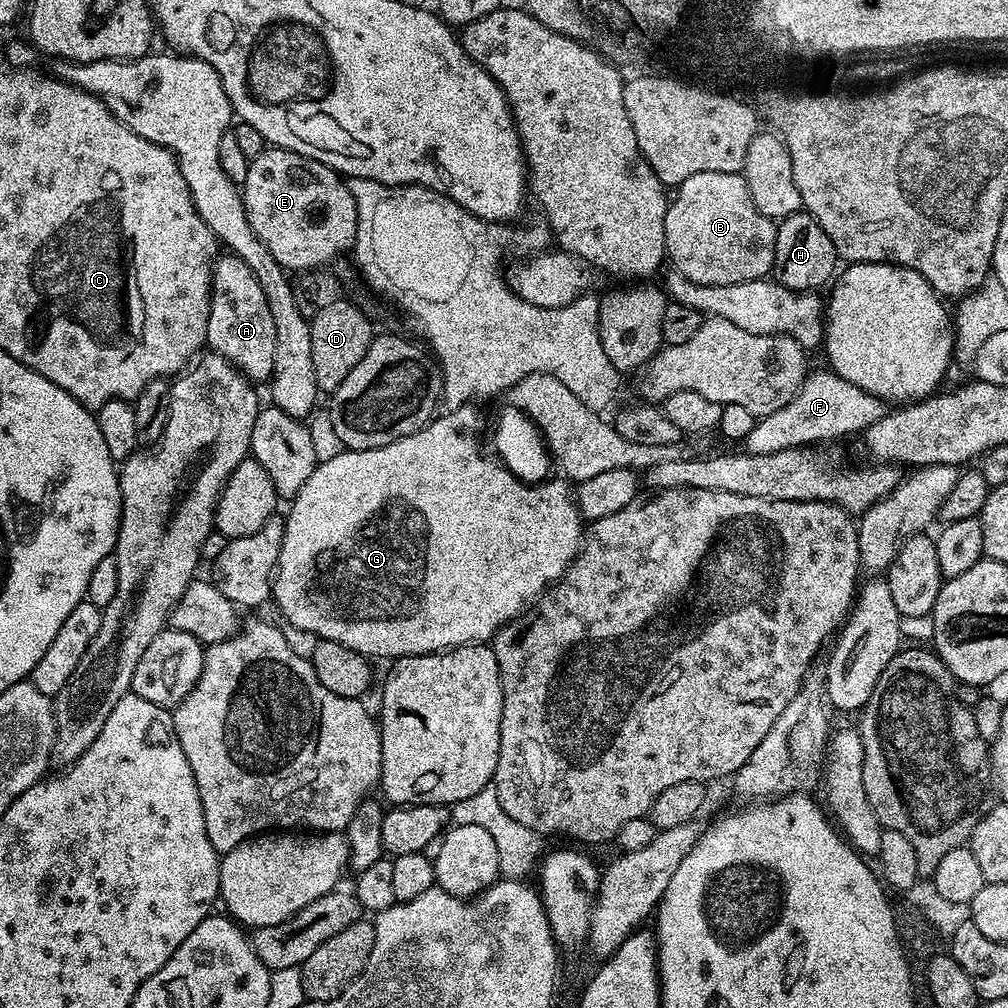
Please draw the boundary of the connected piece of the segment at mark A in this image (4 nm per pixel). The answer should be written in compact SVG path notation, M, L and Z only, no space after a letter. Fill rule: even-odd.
M231 254L221 255L212 265L212 301L206 344L215 355L226 358L249 380L267 381L271 377L276 345L274 314L270 312L270 302L266 302L258 278L254 278L254 270L250 270L242 258Z

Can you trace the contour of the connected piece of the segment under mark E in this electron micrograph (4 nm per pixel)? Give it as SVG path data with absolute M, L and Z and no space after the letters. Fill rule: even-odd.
M265 147L262 154L248 161L246 182L242 186L246 218L254 226L254 234L262 238L266 250L289 273L299 274L309 270L320 270L335 256L351 249L356 243L358 210L354 206L354 194L350 194L345 177L330 166L302 154L294 154L285 148Z

